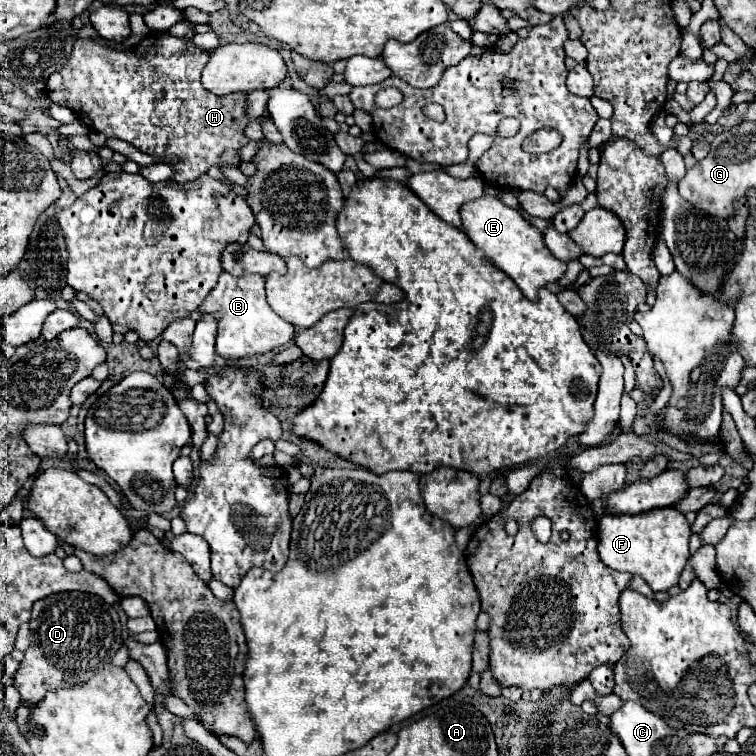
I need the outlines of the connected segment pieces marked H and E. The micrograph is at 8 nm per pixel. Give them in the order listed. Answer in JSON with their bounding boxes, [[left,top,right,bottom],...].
[[46,32,248,184],[460,194,566,302]]

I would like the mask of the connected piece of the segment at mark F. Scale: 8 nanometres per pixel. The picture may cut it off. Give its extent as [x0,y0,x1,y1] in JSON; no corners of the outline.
[600,508,690,592]

